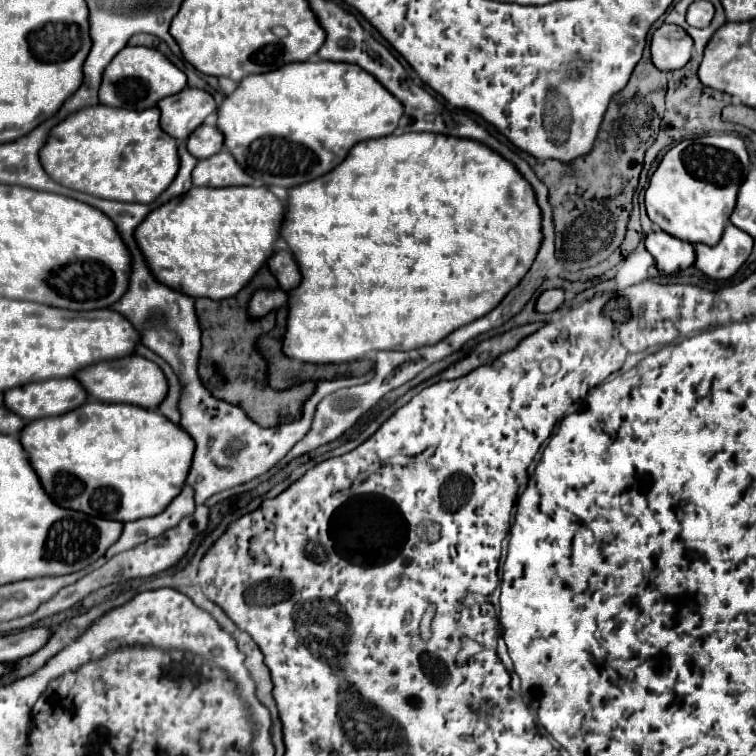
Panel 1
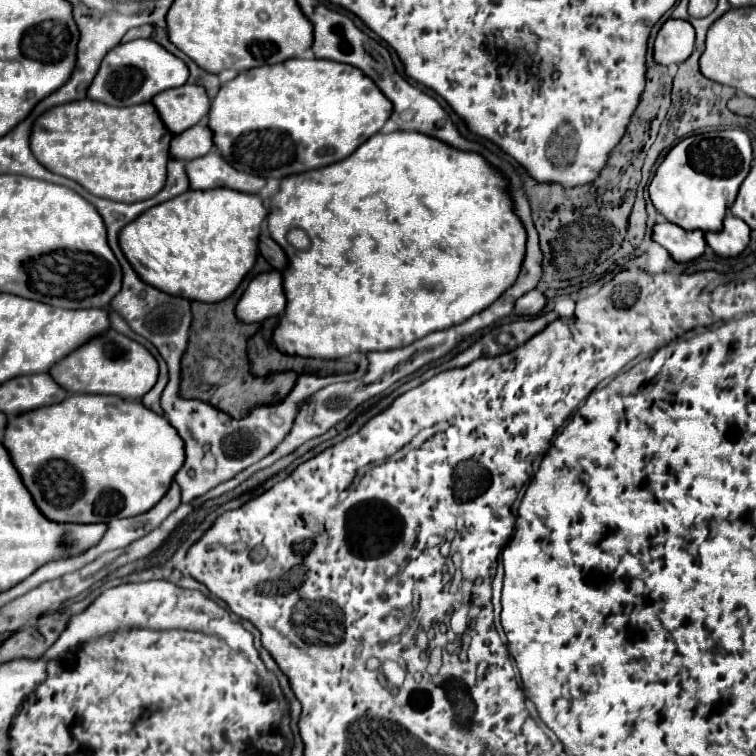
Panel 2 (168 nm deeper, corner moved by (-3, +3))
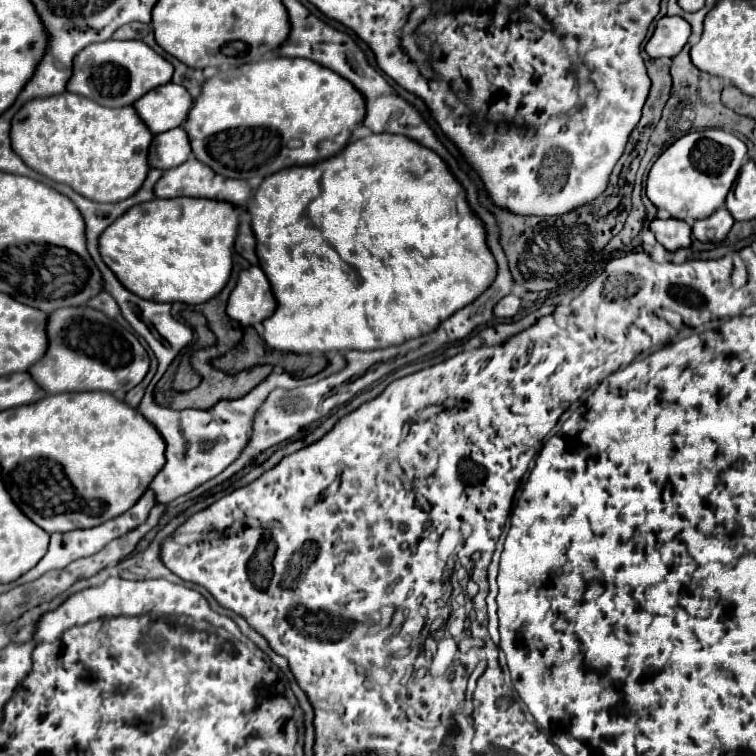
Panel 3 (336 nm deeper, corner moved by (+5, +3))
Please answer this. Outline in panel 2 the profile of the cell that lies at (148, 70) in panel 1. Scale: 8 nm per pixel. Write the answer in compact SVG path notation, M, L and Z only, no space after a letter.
M132 40L126 44L118 44L104 56L88 88L88 98L110 106L144 104L150 102L158 92L178 88L186 84L186 80L188 80L188 66L180 58L164 50L154 40Z

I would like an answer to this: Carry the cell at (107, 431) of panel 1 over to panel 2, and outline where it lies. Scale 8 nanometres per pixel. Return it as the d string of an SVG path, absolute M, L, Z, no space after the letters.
M70 394L56 406L12 416L8 418L2 444L8 450L12 464L16 458L20 478L38 510L48 520L60 524L106 524L112 518L144 514L160 502L160 496L166 494L176 470L184 464L184 442L170 422L148 410L142 402L124 400L120 396Z

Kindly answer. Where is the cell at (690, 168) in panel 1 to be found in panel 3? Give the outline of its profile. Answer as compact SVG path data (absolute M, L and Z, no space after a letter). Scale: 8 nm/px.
M722 128L692 130L670 144L648 172L646 196L658 210L668 210L672 218L694 222L708 218L724 206L738 170L746 158L746 144Z

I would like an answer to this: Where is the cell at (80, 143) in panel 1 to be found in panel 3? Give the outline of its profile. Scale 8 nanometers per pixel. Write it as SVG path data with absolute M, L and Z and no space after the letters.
M64 92L52 98L36 98L18 110L12 118L12 148L36 172L72 186L78 194L94 202L120 202L136 194L148 176L148 150L154 134L144 126L142 118L132 106L106 108L84 96Z

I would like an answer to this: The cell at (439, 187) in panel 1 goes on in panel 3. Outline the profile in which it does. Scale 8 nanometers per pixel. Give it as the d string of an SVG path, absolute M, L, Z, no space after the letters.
M370 134L368 138L350 142L340 154L324 162L318 162L312 166L294 166L264 178L258 190L254 192L248 212L252 216L252 230L256 236L260 268L268 276L272 284L272 292L278 302L276 312L262 322L264 326L262 338L268 348L280 350L280 352L324 354L330 350L336 350L336 352L378 350L394 344L404 344L406 340L412 340L436 330L436 326L440 326L440 322L450 318L456 310L474 302L484 292L484 288L492 284L498 270L496 258L492 256L486 244L486 228L470 208L462 184L450 172L446 162L434 154L434 150L428 150L416 140L400 134Z

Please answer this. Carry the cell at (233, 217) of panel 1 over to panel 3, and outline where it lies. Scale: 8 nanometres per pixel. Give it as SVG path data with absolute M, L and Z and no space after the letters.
M168 198L132 206L100 236L100 252L118 280L136 296L154 302L202 304L220 294L232 274L232 254L244 208L210 198Z

